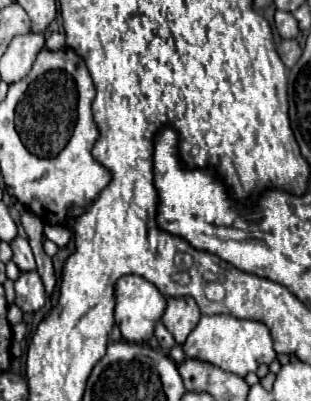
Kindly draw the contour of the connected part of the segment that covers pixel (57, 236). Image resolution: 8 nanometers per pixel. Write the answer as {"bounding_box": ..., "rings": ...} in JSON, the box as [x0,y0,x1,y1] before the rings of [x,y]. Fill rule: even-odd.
{"bounding_box":[44,224,72,248],"rings":[[[50,224],[44,226],[44,236],[46,236],[48,240],[52,240],[58,248],[68,246],[68,242],[70,242],[70,238],[72,238],[72,234],[70,234],[70,230],[68,230],[66,226],[50,226]]]}

